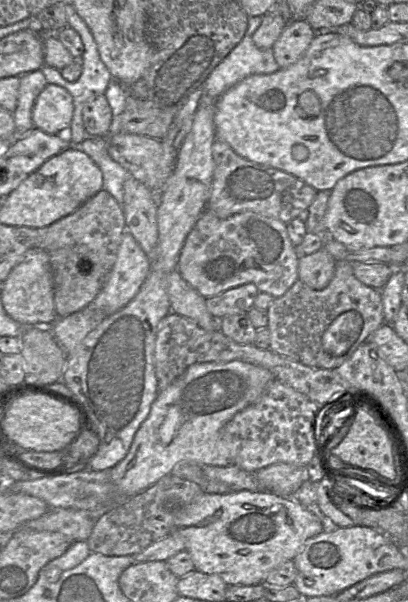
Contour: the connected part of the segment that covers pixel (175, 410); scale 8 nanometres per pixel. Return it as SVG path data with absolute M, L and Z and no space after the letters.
M204 362L190 365L167 388L158 392L150 413L136 432L125 458L109 470L110 478L120 495L133 497L146 490L182 461L192 461L202 466L234 465L234 446L222 440L222 428L233 416L255 403L274 375L267 369L243 362Z

